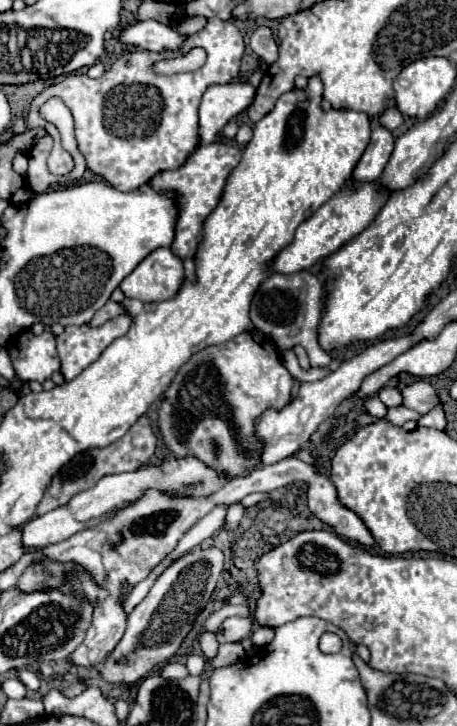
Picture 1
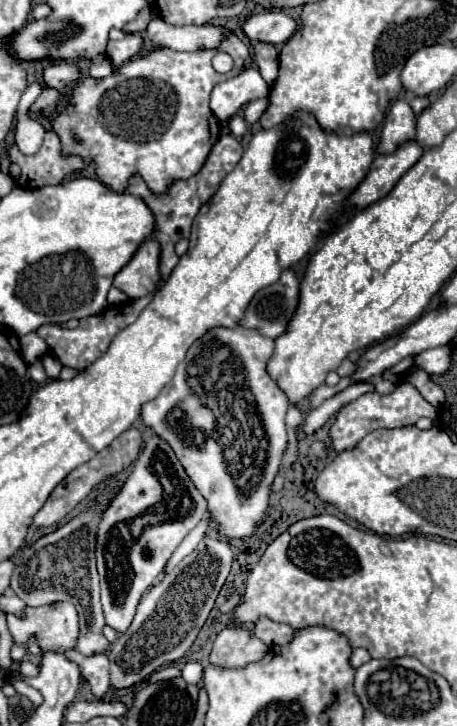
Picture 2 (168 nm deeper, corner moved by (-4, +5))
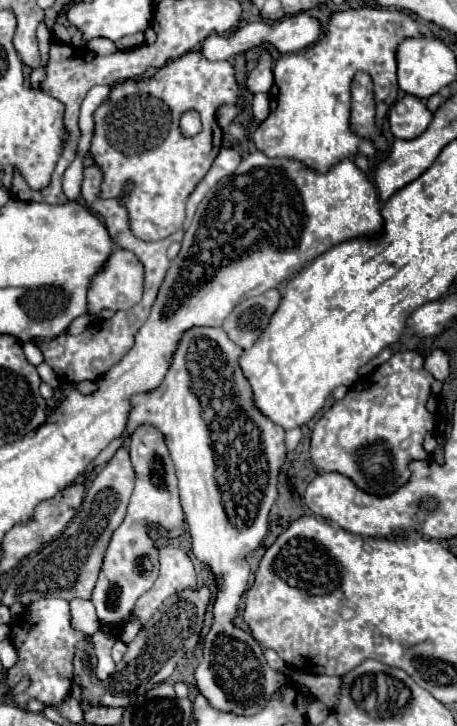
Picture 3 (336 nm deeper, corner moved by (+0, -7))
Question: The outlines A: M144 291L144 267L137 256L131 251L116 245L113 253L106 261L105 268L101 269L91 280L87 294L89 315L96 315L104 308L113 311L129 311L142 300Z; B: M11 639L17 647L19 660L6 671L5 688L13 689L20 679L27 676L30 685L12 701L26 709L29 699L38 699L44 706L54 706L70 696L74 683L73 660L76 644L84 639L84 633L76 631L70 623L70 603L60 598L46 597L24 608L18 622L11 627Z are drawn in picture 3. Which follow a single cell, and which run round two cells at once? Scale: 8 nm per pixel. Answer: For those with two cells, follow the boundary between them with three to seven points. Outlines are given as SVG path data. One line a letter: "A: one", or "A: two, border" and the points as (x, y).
A: one
B: one

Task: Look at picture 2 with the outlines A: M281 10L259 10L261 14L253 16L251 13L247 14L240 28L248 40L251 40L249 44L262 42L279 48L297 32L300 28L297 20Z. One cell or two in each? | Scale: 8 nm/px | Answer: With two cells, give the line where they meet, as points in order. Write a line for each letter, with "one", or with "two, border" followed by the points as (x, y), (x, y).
A: one

